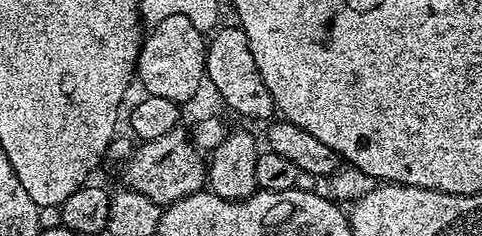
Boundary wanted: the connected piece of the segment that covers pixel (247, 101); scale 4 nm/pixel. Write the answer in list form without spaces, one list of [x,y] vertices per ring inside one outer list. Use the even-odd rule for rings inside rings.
[[[233,23],[226,29],[220,29],[207,41],[205,75],[208,84],[217,88],[218,95],[225,100],[231,112],[241,117],[250,117],[253,121],[268,122],[274,116],[275,106],[271,91],[267,91],[267,83],[263,83],[263,75],[259,75],[259,67],[255,67],[255,55],[251,55],[251,43],[247,43],[247,35]]]

